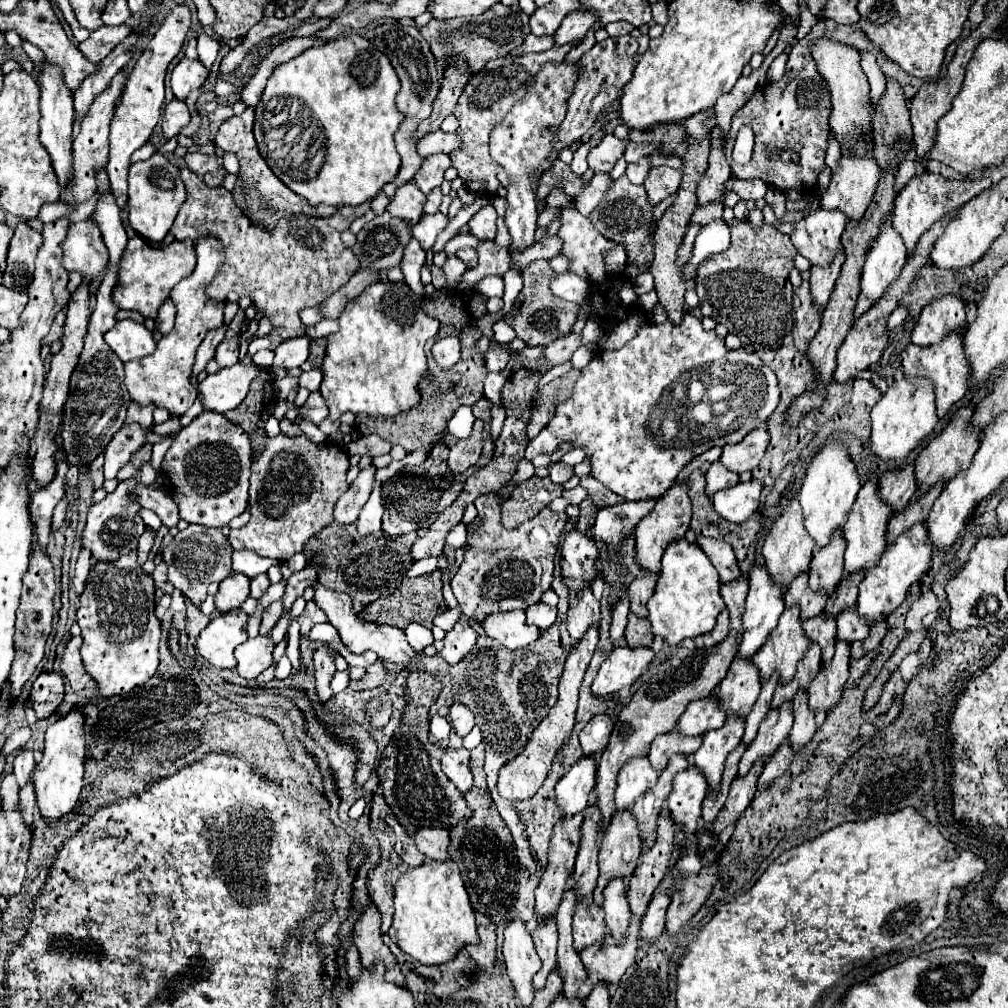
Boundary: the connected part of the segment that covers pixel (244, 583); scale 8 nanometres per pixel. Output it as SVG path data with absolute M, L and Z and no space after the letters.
M230 574L226 580L220 582L220 590L214 596L218 612L230 612L238 608L248 598L250 578L244 574Z

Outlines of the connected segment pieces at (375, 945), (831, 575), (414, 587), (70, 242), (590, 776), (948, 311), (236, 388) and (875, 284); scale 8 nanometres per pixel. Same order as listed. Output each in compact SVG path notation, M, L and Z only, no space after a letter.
M370 902L354 924L352 940L358 946L360 960L366 968L370 968L374 962L384 962L386 964L386 980L404 986L404 974L400 972L400 966L398 966L396 958L392 956L392 952L388 950L388 946L382 942L380 922L382 920L378 914L378 908L374 906L374 902Z
M834 532L826 548L816 548L810 562L810 588L822 590L826 594L834 592L844 576L844 550L846 540L842 532Z
M424 576L422 582L420 582L420 578L416 578L416 584L410 584L410 586L408 586L408 578L404 578L402 584L400 584L400 588L394 590L390 596L386 596L386 598L382 598L382 600L378 600L378 602L368 604L368 606L362 610L362 618L368 620L368 622L388 624L388 626L396 626L396 628L402 628L402 630L406 630L406 626L412 624L412 622L422 624L422 626L426 626L426 628L432 628L434 616L438 616L438 614L442 614L442 612L448 610L446 602L444 602L444 598L442 598L442 582L440 582L440 584L438 584L438 582L440 582L438 576L436 576L436 578Z
M90 218L70 224L66 240L62 242L62 250L62 266L68 272L78 270L82 276L94 278L108 264L108 252L102 242L102 234Z
M582 756L556 784L556 804L564 816L582 812L588 806L590 792L596 786L596 764L596 756Z
M942 296L926 304L924 312L912 330L912 342L918 346L938 344L948 332L956 328L966 328L964 302L958 296Z
M234 364L222 368L216 374L208 374L202 382L198 382L196 392L204 410L212 410L224 414L240 406L240 402L248 394L250 382L256 378L258 368L254 364Z
M886 220L872 240L866 262L862 266L862 294L872 302L880 300L890 284L900 276L906 262L906 246L890 220Z

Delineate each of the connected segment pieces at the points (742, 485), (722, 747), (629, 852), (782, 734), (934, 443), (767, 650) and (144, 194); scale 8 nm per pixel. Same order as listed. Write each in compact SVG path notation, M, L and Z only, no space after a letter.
M752 478L748 482L738 482L734 488L716 492L712 496L712 504L724 520L744 522L758 510L760 492L762 492L762 484Z
M726 716L722 728L704 734L704 742L694 754L694 758L696 758L696 766L704 772L708 786L712 790L718 790L724 770L724 760L728 752L740 744L742 736L744 736L742 716Z
M630 810L614 812L600 844L600 876L594 890L594 904L602 906L602 890L612 876L632 876L640 856L640 828Z
M784 702L780 708L770 708L766 720L762 720L762 726L758 728L758 736L750 742L740 760L738 776L744 776L752 768L754 760L758 760L760 756L768 760L768 756L772 756L778 750L778 746L788 738L790 728L792 728L792 702Z
M972 406L956 410L956 414L950 418L950 422L944 426L944 430L938 436L934 436L920 450L920 454L916 458L916 480L918 480L920 494L924 494L938 480L948 482L952 476L956 476L958 472L962 472L962 470L966 470L970 466L970 460L972 460L972 456L976 454L976 450L980 446L980 432L974 428L972 416L974 416Z
M796 604L786 608L778 620L774 632L770 632L766 644L752 656L752 662L760 668L762 680L770 678L774 670L780 672L780 682L788 682L796 674L796 664L802 660L810 640L802 632L800 612Z
M154 154L144 162L136 162L128 172L128 224L150 242L162 242L170 232L178 208L182 206L186 192L180 180L178 164L162 154Z

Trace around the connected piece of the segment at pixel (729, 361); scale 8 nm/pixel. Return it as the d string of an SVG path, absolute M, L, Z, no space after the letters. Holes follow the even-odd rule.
M690 312L684 314L684 320L682 320L680 324L672 324L672 322L654 324L652 320L644 320L642 326L640 326L640 330L636 332L636 336L634 336L630 342L626 342L620 350L598 350L598 354L594 354L594 358L588 362L588 366L584 366L584 368L580 370L580 376L578 376L578 382L574 384L572 396L570 396L566 402L562 402L562 404L556 406L552 420L544 426L544 430L542 430L534 440L528 442L526 458L532 460L532 458L538 456L538 454L548 454L548 456L550 456L550 454L558 452L558 450L562 448L562 444L570 444L572 448L586 448L586 458L590 460L590 466L592 466L592 472L590 472L590 474L592 474L598 482L602 482L608 490L624 496L626 500L642 500L642 498L654 498L654 500L656 500L656 498L660 498L660 496L674 484L674 480L678 478L680 470L682 470L692 458L704 454L704 452L706 452L708 448L712 448L712 446L738 444L750 430L758 428L758 426L762 424L762 420L768 420L768 418L770 418L770 414L772 414L774 408L778 406L778 400L780 400L780 388L778 388L778 378L776 378L776 374L774 374L768 366L764 366L762 360L760 360L754 352L748 352L748 350L744 350L744 348L728 350L726 344L724 344L724 338L716 336L714 330L710 330L710 332L708 332L708 330L702 330L702 322L700 322L698 318L694 318ZM694 380L702 382L702 386L706 388L704 398L702 398L702 402L708 402L708 406L710 406L710 408L706 408L706 412L704 412L704 408L694 408L696 404L694 404L694 402L690 400L690 396L688 396L688 386L690 386ZM716 384L718 384L718 386L720 386L720 384L730 384L730 398L728 398L728 400L730 400L730 410L712 410L712 406L716 406L716 402L710 400L708 390L710 390L710 386L716 386ZM670 420L678 422L678 424L676 424L676 430L668 430L668 428L666 428L668 424L664 424L664 422L670 422Z

